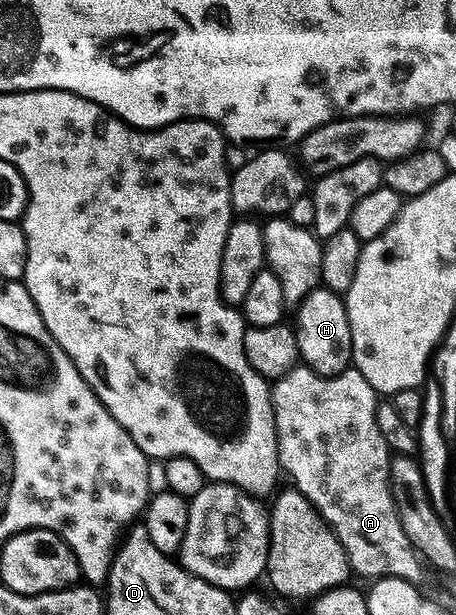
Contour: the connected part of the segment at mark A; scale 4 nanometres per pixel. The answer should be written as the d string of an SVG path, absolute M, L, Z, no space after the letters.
M296 366L289 370L289 374L274 381L270 390L282 471L291 475L290 483L305 494L309 502L313 502L313 506L340 539L345 554L348 555L352 573L356 577L396 576L402 580L419 582L424 565L412 548L405 530L401 530L401 518L397 518L389 483L393 453L381 430L377 430L377 394L373 386L365 382L365 378L354 366L348 366L336 376L318 376L312 368Z

